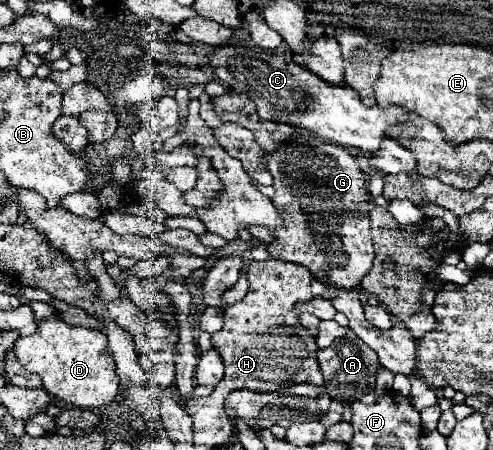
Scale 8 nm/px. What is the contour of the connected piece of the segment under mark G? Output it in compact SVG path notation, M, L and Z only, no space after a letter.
M294 128L292 136L282 142L274 152L264 154L260 160L266 164L268 172L274 178L276 196L272 198L274 208L282 216L282 228L274 230L274 240L268 244L272 256L282 256L284 260L298 262L310 270L312 276L318 276L328 286L334 288L358 288L362 278L370 272L374 262L374 244L370 238L370 202L368 176L360 168L356 156L346 148L336 144L326 144L328 140L314 136L302 128Z

